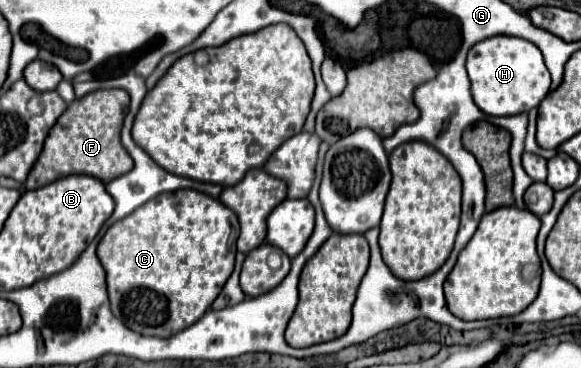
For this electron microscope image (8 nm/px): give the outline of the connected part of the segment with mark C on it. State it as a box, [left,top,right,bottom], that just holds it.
[97,190,239,338]

